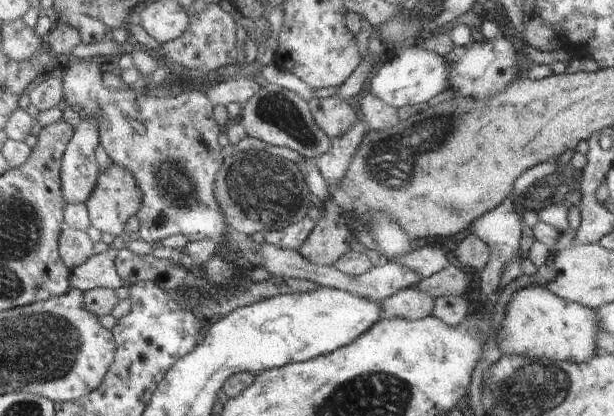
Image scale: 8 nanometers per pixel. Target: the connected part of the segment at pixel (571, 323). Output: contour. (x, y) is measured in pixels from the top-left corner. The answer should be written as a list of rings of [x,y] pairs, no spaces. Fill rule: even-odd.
[[[530,284],[514,291],[506,309],[497,338],[502,356],[524,355],[532,359],[546,357],[549,360],[580,364],[598,354],[596,313],[583,305],[556,297],[556,293],[550,293],[544,285]]]

